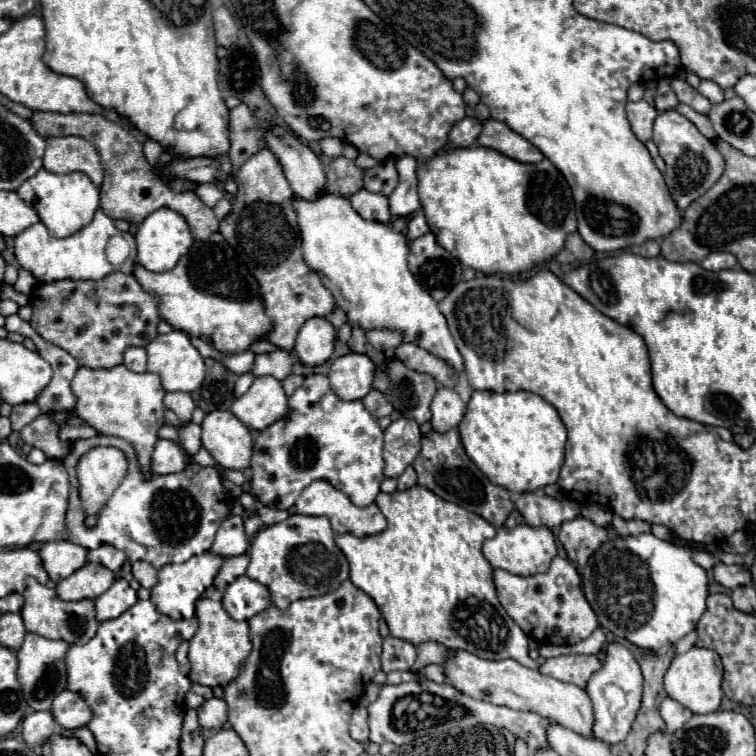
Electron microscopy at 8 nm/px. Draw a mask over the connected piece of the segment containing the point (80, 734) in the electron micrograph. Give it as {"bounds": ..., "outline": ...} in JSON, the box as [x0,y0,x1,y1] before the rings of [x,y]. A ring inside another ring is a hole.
{"bounds":[61,727,97,755],"outline":[[[81,727],[81,729],[75,729],[75,731],[65,731],[65,729],[63,729],[61,733],[73,733],[77,739],[81,739],[81,741],[89,747],[91,753],[97,755],[97,743],[95,743],[95,737],[91,735],[91,731],[89,731],[87,727]]]}

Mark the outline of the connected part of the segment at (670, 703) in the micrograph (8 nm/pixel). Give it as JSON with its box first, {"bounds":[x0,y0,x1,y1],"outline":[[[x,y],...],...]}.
{"bounds":[661,697,693,733],"outline":[[[665,697],[661,703],[661,717],[663,717],[669,733],[675,733],[677,729],[681,729],[685,725],[685,721],[689,721],[691,715],[693,713],[687,707],[683,707],[681,703],[677,703],[671,697]]]}

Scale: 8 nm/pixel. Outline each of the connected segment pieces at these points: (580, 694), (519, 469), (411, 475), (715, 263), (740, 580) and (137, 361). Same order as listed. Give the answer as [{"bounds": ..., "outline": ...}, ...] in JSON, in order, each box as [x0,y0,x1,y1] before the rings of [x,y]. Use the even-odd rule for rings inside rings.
[{"bounds":[443,649,593,737],"outline":[[[457,649],[455,653],[449,653],[445,657],[443,673],[445,673],[447,683],[451,683],[457,691],[461,691],[473,699],[481,699],[487,703],[505,705],[511,709],[521,709],[521,711],[535,711],[581,735],[587,735],[587,737],[593,735],[591,733],[593,705],[591,705],[585,689],[581,689],[577,685],[563,683],[563,681],[557,681],[555,677],[541,675],[539,671],[533,671],[513,659],[487,661],[469,651],[463,651],[463,649]]]},{"bounds":[459,391,565,491],"outline":[[[473,391],[467,413],[459,423],[461,443],[473,463],[507,491],[537,491],[549,483],[557,483],[565,455],[565,425],[559,413],[535,393],[491,393]]]},{"bounds":[399,467,417,491],"outline":[[[407,467],[403,471],[403,475],[399,477],[399,491],[407,491],[407,489],[411,489],[415,485],[417,485],[417,473],[415,473],[413,467]]]},{"bounds":[701,253,737,271],"outline":[[[711,253],[701,261],[701,267],[707,271],[723,271],[737,267],[737,259],[731,253]]]},{"bounds":[713,563,753,589],"outline":[[[717,563],[713,569],[713,577],[717,583],[721,583],[727,589],[735,589],[741,585],[753,585],[751,573],[743,567],[743,565],[725,565],[725,563]]]},{"bounds":[123,347,145,373],"outline":[[[127,347],[123,353],[123,365],[135,373],[143,373],[145,371],[145,349],[143,347]]]}]

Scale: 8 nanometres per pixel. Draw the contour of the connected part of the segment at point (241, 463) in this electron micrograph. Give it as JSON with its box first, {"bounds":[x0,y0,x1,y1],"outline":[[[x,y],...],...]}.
{"bounds":[201,411,251,471],"outline":[[[211,411],[205,415],[201,429],[201,445],[219,465],[239,471],[251,465],[251,433],[241,421],[237,421],[237,417],[233,417],[233,413]]]}

